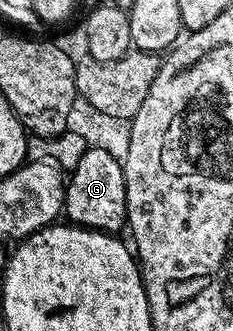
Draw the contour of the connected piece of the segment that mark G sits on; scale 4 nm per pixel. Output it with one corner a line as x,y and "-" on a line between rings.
88,147
78,161
76,169
71,170
64,190
64,213
67,220
74,225
82,225
86,229
101,229
103,233
119,234
125,228
128,219
126,207
126,183
122,161
110,155
105,149

